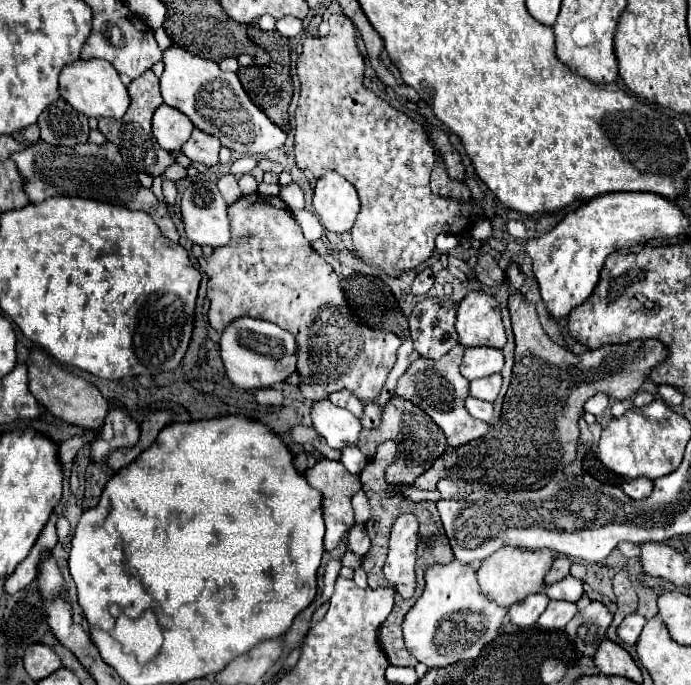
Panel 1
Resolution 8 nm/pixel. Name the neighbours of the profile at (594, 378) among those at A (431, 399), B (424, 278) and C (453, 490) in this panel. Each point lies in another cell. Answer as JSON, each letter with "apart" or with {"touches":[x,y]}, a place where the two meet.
{"A":{"touches":[471,440]},"B":"apart","C":{"touches":[454,479]}}

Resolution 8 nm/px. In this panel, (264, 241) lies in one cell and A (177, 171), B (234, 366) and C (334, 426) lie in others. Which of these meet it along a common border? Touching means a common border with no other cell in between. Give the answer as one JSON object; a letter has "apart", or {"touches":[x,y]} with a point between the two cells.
{"A":"apart","B":{"touches":[275,325]},"C":{"touches":[320,400]}}

